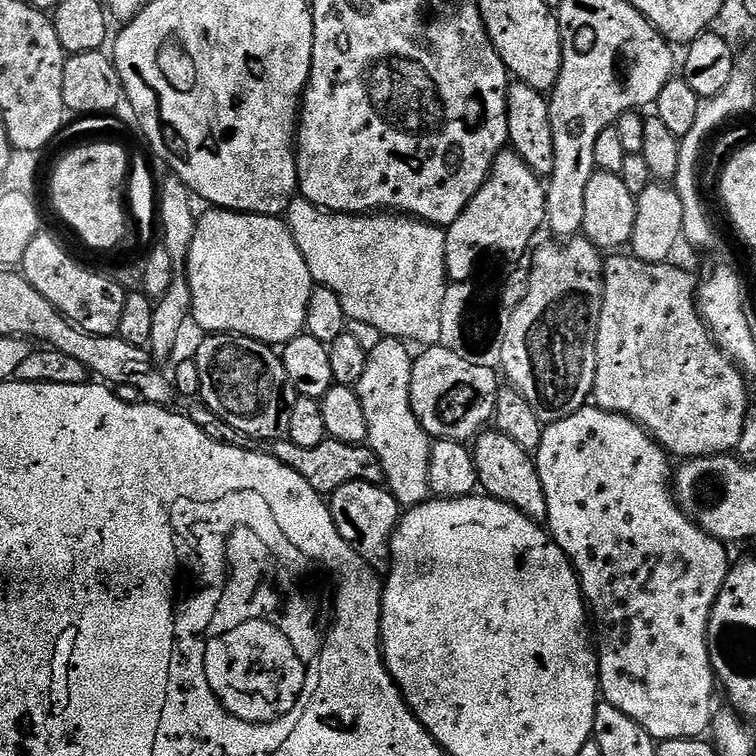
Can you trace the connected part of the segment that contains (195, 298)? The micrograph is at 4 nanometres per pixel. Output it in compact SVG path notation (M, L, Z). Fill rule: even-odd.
M212 210L196 221L188 258L192 291L191 317L205 334L245 336L269 346L283 346L305 331L306 310L314 281L294 242L287 223L275 216L253 216L251 212Z

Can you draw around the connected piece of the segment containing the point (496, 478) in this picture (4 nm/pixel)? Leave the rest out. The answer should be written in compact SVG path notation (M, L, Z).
M485 430L476 437L470 448L472 461L480 479L479 487L496 500L514 506L522 514L537 522L547 521L546 494L542 490L536 461L529 449L518 446L506 434L495 430Z

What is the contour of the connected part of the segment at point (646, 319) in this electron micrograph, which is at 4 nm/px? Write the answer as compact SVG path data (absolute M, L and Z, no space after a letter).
M620 254L609 255L604 262L604 305L598 322L596 377L591 394L595 407L630 417L673 457L735 453L750 411L748 384L744 381L747 379L716 345L700 317L695 297L697 277L684 268L675 268L672 262L655 264L642 262L631 254L616 255Z

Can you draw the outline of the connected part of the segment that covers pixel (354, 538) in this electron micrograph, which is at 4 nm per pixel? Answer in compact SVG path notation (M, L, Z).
M346 482L339 490L334 490L328 500L328 509L338 526L338 534L356 551L363 560L377 562L387 561L390 556L392 534L400 522L402 505L387 487L370 482Z

